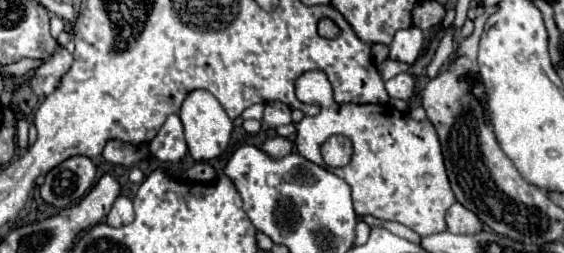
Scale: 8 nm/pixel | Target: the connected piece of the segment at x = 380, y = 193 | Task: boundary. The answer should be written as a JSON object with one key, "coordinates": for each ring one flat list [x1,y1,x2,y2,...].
{"coordinates":[[310,70,296,80,300,100,320,104,322,108,318,116,304,116,296,124,298,152,310,162,320,164,320,146,330,136,342,134,350,138,354,146,350,164,332,172,352,186,356,214,372,214,382,220,400,222,412,228,418,236,444,232,444,214,456,198,446,176,442,148,432,122,416,122,406,112,400,112,390,104,338,104,332,96,320,96,318,88,330,88,328,80,320,76,326,74,322,70]]}

